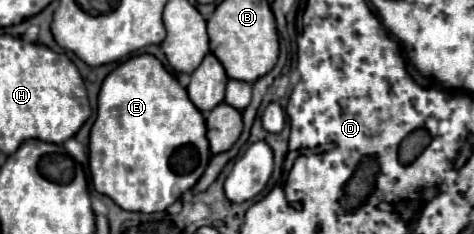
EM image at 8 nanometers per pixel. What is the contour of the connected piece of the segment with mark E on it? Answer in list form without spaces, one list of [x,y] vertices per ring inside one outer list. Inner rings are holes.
[[[138,54],[116,66],[102,82],[98,94],[98,114],[90,132],[90,172],[94,188],[130,212],[164,212],[184,192],[192,190],[206,164],[210,146],[206,140],[206,120],[190,102],[186,88],[180,86],[164,64],[152,54]]]

